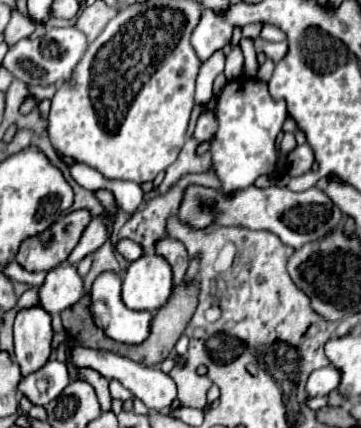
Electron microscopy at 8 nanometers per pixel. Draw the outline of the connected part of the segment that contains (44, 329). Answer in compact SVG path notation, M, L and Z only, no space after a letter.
M42 306L24 308L14 322L14 352L22 376L28 376L48 362L52 352L52 318Z

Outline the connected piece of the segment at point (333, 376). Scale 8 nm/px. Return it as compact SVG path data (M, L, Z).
M332 364L320 370L314 370L308 378L306 390L310 396L326 396L330 394L334 388L338 388L338 380L342 380L342 372L338 372L338 368L334 368Z

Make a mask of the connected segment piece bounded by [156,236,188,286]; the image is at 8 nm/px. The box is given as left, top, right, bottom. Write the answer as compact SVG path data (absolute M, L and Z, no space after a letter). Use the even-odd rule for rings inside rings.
M166 236L166 240L158 240L156 252L158 252L160 256L164 256L164 258L168 260L168 264L172 266L174 286L182 284L184 274L186 274L186 268L188 268L188 252L186 252L184 244L178 242L178 240L174 240L174 238L168 238L168 236Z

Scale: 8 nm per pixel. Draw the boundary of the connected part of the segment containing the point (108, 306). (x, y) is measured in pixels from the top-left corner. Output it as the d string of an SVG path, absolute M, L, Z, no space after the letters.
M116 272L100 274L90 288L90 300L92 300L90 312L92 312L96 326L102 328L104 334L110 336L112 340L124 342L124 344L140 344L150 334L152 312L134 312L134 310L126 308L126 304L122 304L122 298L120 298L120 284L122 284L122 278Z

